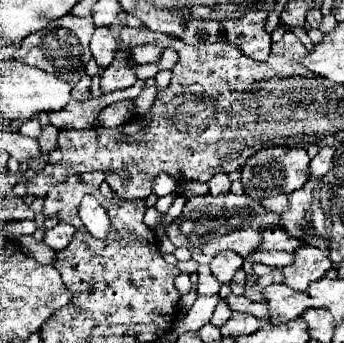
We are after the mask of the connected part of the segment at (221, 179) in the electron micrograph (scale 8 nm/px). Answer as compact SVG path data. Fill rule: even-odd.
M215 174L207 184L209 184L209 190L213 196L229 192L229 188L231 188L231 180L227 178L227 174Z

